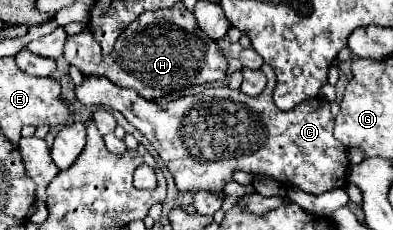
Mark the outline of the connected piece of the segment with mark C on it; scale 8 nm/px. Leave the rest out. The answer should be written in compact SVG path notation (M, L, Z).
M264 63L262 73L268 83L260 97L246 97L238 89L230 87L210 87L198 95L180 97L174 101L158 103L140 97L134 89L124 89L110 83L106 77L86 77L82 85L76 87L76 99L84 105L96 105L104 109L120 111L156 149L160 159L166 163L180 191L198 191L198 189L224 189L228 181L232 181L234 171L246 171L262 177L270 177L280 181L282 185L296 185L306 193L326 193L330 189L346 187L348 181L348 151L346 147L334 139L332 127L334 117L330 113L330 103L324 97L314 97L310 101L302 101L290 111L276 109L272 101L272 89L276 85L274 71Z

